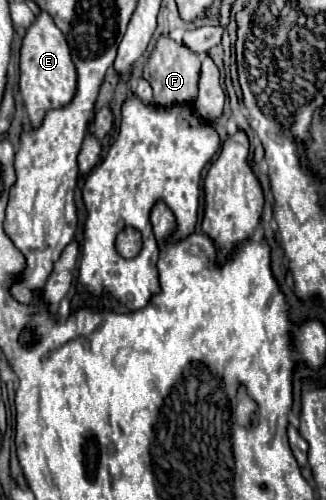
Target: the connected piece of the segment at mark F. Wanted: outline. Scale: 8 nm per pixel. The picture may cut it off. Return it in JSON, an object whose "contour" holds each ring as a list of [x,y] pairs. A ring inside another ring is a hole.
{"contour":[[[161,36],[157,40],[157,46],[153,54],[149,56],[143,78],[153,86],[155,92],[155,104],[161,108],[171,108],[175,104],[193,104],[197,98],[197,80],[201,70],[201,58],[195,56],[189,48],[183,48],[183,44],[173,42],[169,36]]]}

